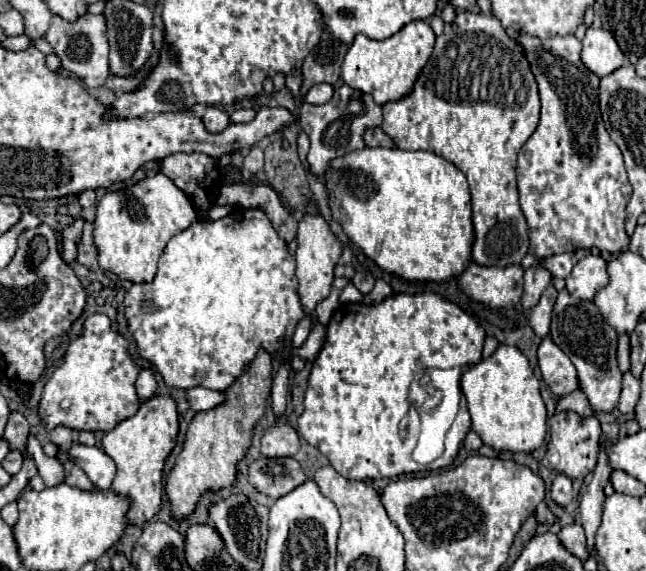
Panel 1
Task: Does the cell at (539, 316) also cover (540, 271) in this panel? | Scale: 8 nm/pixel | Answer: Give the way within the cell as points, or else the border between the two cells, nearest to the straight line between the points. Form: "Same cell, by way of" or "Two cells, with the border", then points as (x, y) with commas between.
Two cells, with the border (525, 314), (537, 305), (542, 293), (552, 283)

